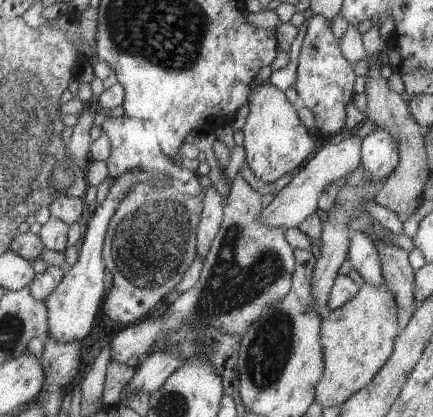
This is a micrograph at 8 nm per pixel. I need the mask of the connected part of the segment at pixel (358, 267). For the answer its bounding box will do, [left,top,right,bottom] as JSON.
[348,231,384,287]

